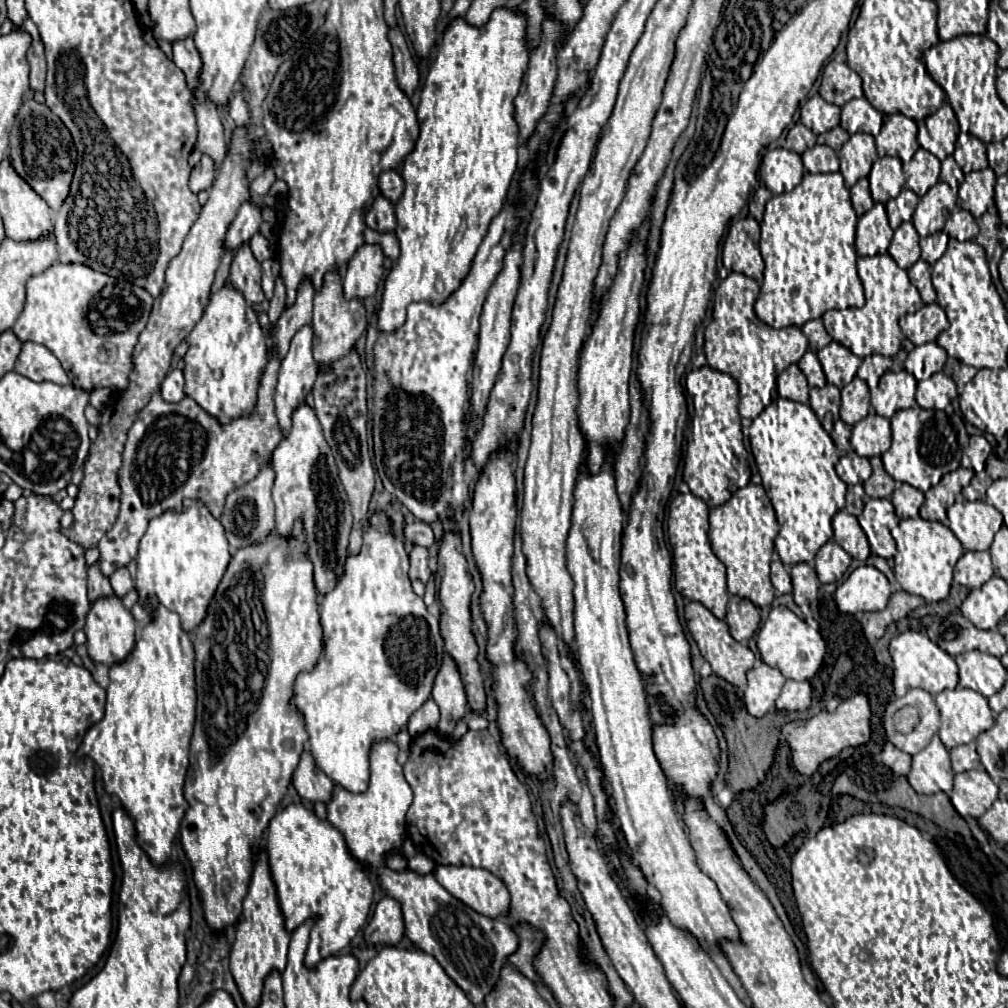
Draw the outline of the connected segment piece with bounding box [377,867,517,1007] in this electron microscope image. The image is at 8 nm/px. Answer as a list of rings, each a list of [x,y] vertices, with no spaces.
[[[389,867],[377,869],[377,885],[401,903],[405,919],[405,935],[425,953],[433,955],[445,973],[467,993],[473,1005],[481,1005],[483,997],[495,987],[501,965],[517,949],[517,935],[513,921],[489,919],[445,891],[433,873],[421,875],[411,871],[393,871]]]

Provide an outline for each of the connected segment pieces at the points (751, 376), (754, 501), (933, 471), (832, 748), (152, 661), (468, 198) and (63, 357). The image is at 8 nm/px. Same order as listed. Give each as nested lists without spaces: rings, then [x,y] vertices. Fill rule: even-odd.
[[[731,271],[725,281],[715,289],[713,295],[713,319],[705,329],[705,355],[711,369],[729,373],[739,385],[739,414],[747,419],[755,419],[765,401],[773,401],[777,376],[783,369],[799,359],[807,351],[807,339],[801,327],[790,326],[774,329],[761,323],[753,311],[755,299],[759,295],[759,285],[755,279]]]
[[[749,483],[737,489],[733,497],[711,509],[709,513],[709,539],[713,553],[727,567],[727,589],[731,595],[751,599],[757,607],[767,607],[775,599],[775,587],[769,579],[769,563],[773,555],[773,541],[779,533],[775,509],[761,485]]]
[[[921,407],[901,409],[891,417],[891,429],[893,429],[893,443],[881,455],[881,459],[883,459],[885,471],[895,481],[909,483],[925,493],[929,487],[939,483],[939,479],[945,473],[955,471],[961,465],[963,453],[957,443],[957,431],[953,429],[945,411],[929,411],[927,413]]]
[[[861,693],[853,695],[851,699],[845,699],[837,709],[834,708],[833,697],[828,700],[825,710],[827,711],[821,711],[821,713],[817,713],[815,717],[807,719],[807,721],[787,723],[781,729],[783,737],[787,739],[787,743],[791,747],[793,765],[801,775],[813,775],[823,761],[839,755],[845,747],[863,745],[871,737],[871,727],[869,727],[871,711],[869,711],[869,703],[867,703],[865,695],[861,695]],[[830,710],[833,713],[829,713]]]
[[[157,605],[155,607],[155,615],[149,623],[143,625],[137,641],[135,641],[135,647],[133,651],[129,653],[129,657],[125,661],[119,661],[119,663],[113,663],[109,667],[109,687],[107,687],[107,705],[105,705],[105,715],[101,721],[97,721],[95,725],[91,725],[79,745],[79,755],[91,755],[91,759],[99,765],[101,769],[101,775],[103,775],[103,785],[105,785],[105,791],[111,793],[111,795],[117,795],[121,805],[125,807],[125,811],[131,815],[133,823],[135,823],[135,829],[137,829],[137,843],[143,851],[147,851],[147,855],[151,857],[151,861],[155,865],[161,865],[169,859],[171,855],[171,845],[173,845],[173,839],[179,831],[179,825],[181,825],[181,819],[185,815],[185,807],[187,807],[187,801],[183,797],[183,781],[185,781],[185,771],[187,771],[187,765],[189,765],[189,741],[191,741],[191,735],[193,735],[193,723],[195,723],[195,701],[197,701],[197,693],[195,693],[195,651],[193,651],[193,643],[191,643],[191,635],[185,633],[181,629],[181,621],[179,621],[179,615],[177,613],[171,613],[169,609],[165,609],[163,605]]]
[[[497,7],[493,9],[489,21],[483,27],[475,27],[471,23],[465,21],[465,17],[455,17],[449,27],[443,33],[443,41],[439,45],[437,51],[437,59],[433,61],[429,75],[425,79],[423,91],[421,91],[421,103],[417,107],[417,119],[419,119],[419,137],[415,141],[413,151],[405,157],[403,161],[403,169],[401,175],[405,179],[405,191],[401,195],[401,199],[397,201],[395,207],[395,217],[397,217],[397,239],[401,245],[401,257],[397,261],[397,265],[391,269],[391,273],[385,279],[385,291],[383,291],[383,301],[379,307],[379,331],[393,331],[393,327],[401,327],[401,323],[405,321],[405,309],[409,303],[413,301],[433,301],[433,303],[441,303],[441,299],[445,299],[445,295],[451,295],[459,285],[461,279],[465,279],[465,275],[469,273],[469,263],[473,261],[473,255],[477,253],[477,247],[481,245],[483,237],[487,235],[489,223],[491,219],[503,209],[505,197],[509,193],[513,175],[517,171],[517,147],[519,147],[519,127],[515,123],[515,105],[513,99],[517,97],[517,91],[521,87],[521,75],[525,73],[525,63],[529,61],[529,49],[527,49],[527,15],[519,9],[507,9],[507,7]]]
[[[53,263],[47,271],[33,275],[27,283],[25,309],[13,325],[13,333],[21,341],[33,341],[49,347],[61,361],[63,369],[71,377],[75,387],[85,391],[95,391],[101,387],[117,387],[125,391],[129,385],[129,373],[133,371],[133,349],[137,345],[139,333],[145,329],[151,313],[153,297],[129,281],[121,281],[99,273],[81,263]]]

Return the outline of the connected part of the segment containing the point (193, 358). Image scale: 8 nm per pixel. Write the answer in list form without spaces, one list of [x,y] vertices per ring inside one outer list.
[[[223,285],[219,291],[211,293],[209,305],[205,307],[205,313],[201,321],[195,325],[195,329],[185,337],[189,349],[185,353],[185,393],[195,399],[209,415],[217,417],[219,423],[227,423],[231,419],[237,419],[241,415],[247,415],[257,401],[257,383],[261,377],[261,371],[267,363],[267,345],[263,329],[257,321],[257,313],[251,305],[243,299],[243,295],[231,287]]]

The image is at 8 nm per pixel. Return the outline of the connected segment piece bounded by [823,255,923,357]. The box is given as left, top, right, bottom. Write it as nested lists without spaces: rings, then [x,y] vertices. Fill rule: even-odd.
[[[875,255],[875,257],[859,257],[857,271],[865,287],[867,303],[861,309],[851,311],[827,311],[823,315],[823,323],[827,333],[847,349],[851,349],[857,357],[867,357],[873,353],[893,357],[901,349],[901,329],[899,317],[913,313],[923,307],[919,291],[913,283],[909,283],[907,271],[901,269],[891,255]],[[907,291],[907,295],[905,295]],[[907,301],[907,303],[905,303]]]

